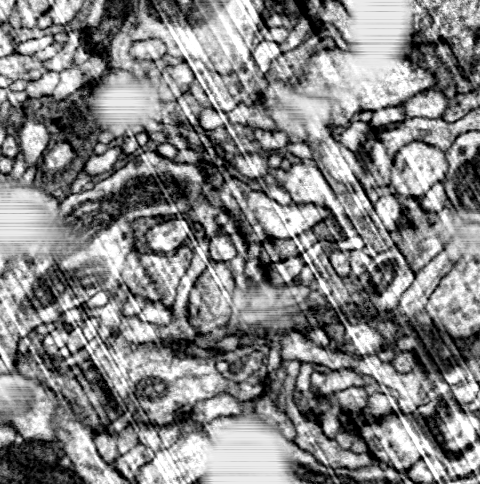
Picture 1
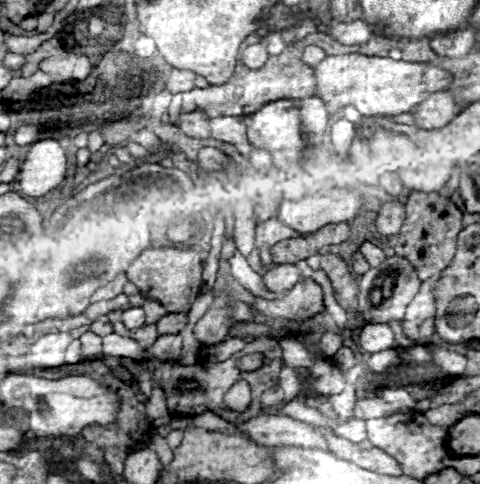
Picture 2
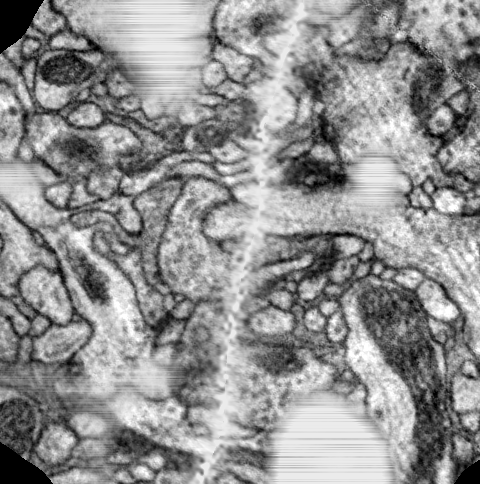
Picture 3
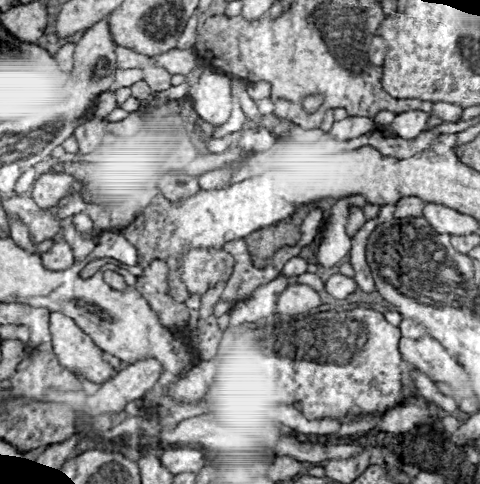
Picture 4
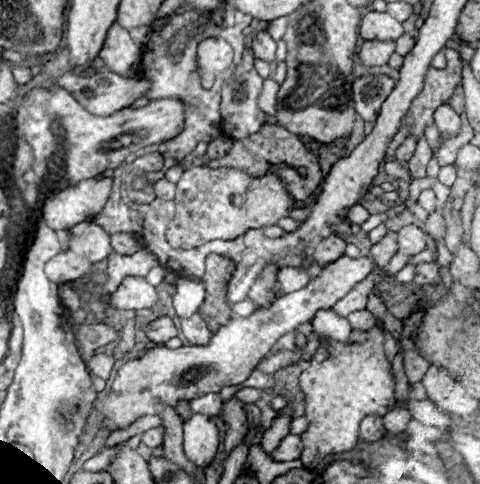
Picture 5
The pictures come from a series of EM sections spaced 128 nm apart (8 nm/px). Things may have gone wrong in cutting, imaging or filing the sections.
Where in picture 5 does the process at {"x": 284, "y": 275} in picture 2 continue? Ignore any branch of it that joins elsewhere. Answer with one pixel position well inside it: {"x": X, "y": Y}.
{"x": 188, "y": 295}

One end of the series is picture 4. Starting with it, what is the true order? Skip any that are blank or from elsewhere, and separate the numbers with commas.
4, 3, 5, 1, 2

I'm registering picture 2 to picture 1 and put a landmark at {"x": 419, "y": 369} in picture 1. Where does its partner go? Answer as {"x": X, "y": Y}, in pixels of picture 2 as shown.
{"x": 430, "y": 367}

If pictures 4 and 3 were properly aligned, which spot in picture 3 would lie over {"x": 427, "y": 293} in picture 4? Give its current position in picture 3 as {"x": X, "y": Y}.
{"x": 389, "y": 359}

